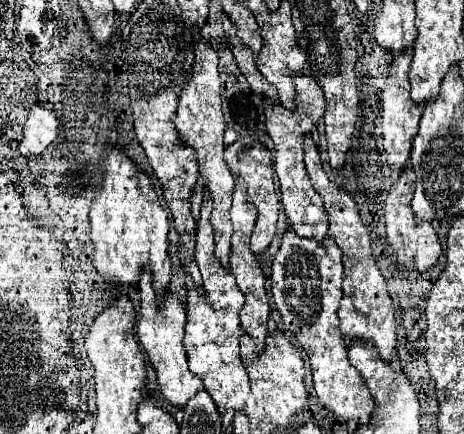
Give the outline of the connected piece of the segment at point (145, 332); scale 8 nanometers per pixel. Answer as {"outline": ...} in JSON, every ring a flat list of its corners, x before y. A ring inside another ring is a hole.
{"outline":[[145,272,139,278,139,292,141,292,141,320,137,326,137,334,139,334,139,342,145,348,151,364,155,366,157,380,159,380,159,392,171,406,185,406,185,402,191,400,203,388,203,382,195,374,191,374,187,368,189,366,187,352,183,346,185,308,173,294,167,294,165,302,159,300,153,290,149,272],[157,306,161,306,161,310,157,310]]}

